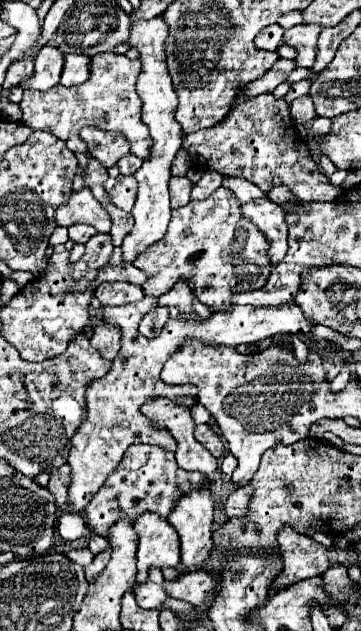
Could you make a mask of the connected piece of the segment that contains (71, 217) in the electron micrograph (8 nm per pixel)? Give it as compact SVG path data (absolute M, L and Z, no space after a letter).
M82 188L74 192L64 206L56 208L56 224L66 228L72 224L90 224L98 232L110 232L112 218L92 196L92 192L88 188Z

